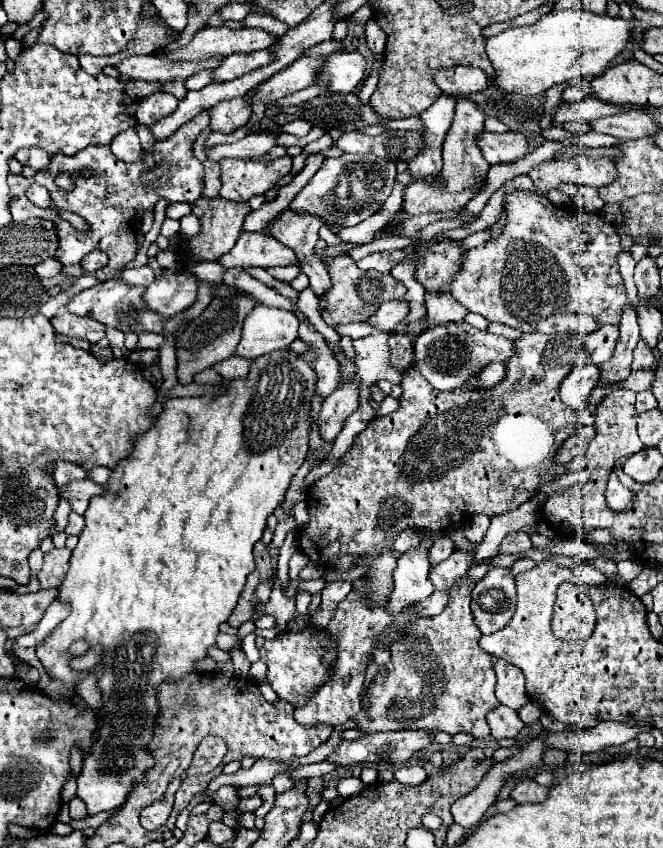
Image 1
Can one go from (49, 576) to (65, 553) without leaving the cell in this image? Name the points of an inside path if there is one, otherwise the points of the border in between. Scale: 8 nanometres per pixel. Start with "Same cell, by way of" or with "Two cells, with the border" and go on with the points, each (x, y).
Same cell, by way of (48, 570)

